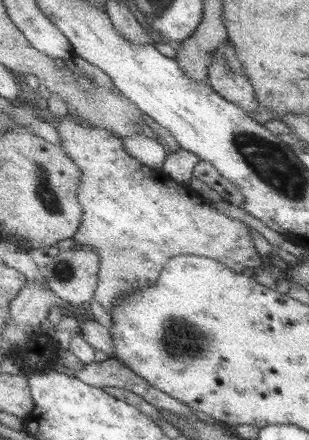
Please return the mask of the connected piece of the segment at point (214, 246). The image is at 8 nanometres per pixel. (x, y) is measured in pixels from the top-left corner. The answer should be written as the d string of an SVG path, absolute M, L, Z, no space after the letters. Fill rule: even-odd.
M70 115L61 118L46 116L45 119L56 126L56 130L62 136L62 147L82 172L79 200L85 208L85 216L73 240L75 245L94 247L101 256L99 285L94 300L103 306L108 314L111 314L111 308L117 302L117 298L133 293L136 288L156 284L168 260L180 254L196 254L217 259L237 273L242 273L247 268L264 266L263 256L254 247L254 241L250 237L250 226L218 211L211 201L202 197L190 185L178 183L162 170L152 169L140 163L126 151L122 139L104 129L77 122Z

